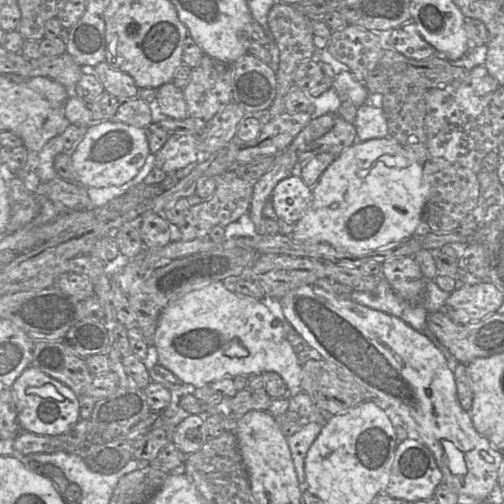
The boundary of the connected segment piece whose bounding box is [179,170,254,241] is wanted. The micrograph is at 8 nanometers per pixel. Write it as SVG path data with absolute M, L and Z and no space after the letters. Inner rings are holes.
M231 170L223 172L214 179L216 181L216 189L212 197L202 200L197 205L192 205L183 223L179 226L182 240L191 241L196 238L205 238L212 227L225 227L249 212L254 183L242 179Z

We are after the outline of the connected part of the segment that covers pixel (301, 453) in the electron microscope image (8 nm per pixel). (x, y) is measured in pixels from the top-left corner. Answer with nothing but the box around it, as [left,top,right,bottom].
[287,420,324,490]

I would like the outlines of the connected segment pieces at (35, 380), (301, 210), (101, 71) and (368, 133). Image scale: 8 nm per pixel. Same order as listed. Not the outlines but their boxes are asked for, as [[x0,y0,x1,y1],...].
[[11,366,80,435],[271,175,312,224],[94,61,139,98],[354,104,388,141]]

